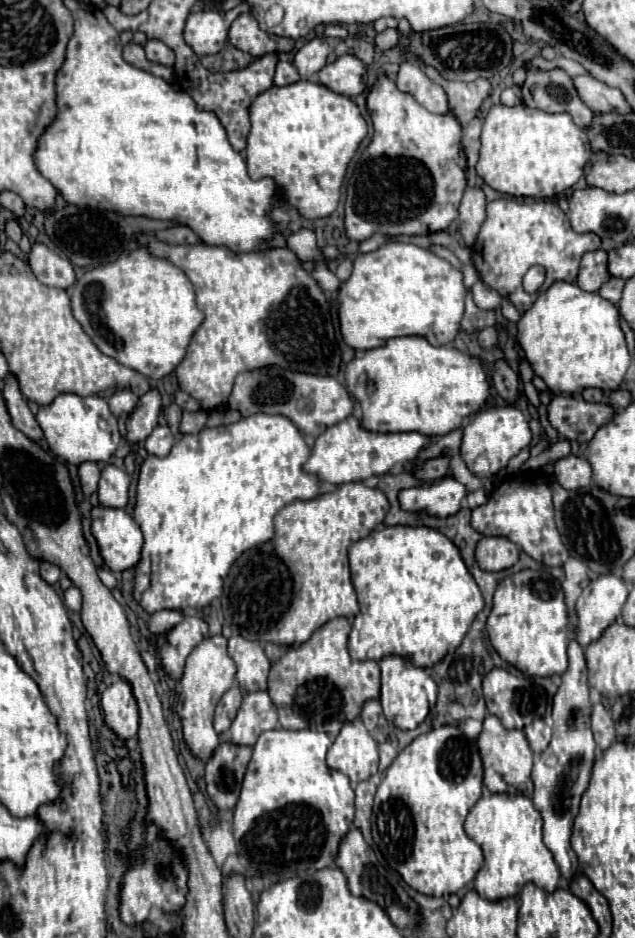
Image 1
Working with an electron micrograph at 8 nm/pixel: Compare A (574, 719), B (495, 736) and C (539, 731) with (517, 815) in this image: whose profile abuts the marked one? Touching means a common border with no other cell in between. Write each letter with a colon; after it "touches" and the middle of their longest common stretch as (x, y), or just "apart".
A: touches (542, 836)
B: touches (510, 793)
C: apart

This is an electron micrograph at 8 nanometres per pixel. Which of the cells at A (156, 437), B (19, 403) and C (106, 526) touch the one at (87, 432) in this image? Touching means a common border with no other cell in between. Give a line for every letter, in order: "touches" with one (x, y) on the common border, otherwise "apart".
A: apart
B: touches (39, 425)
C: apart

